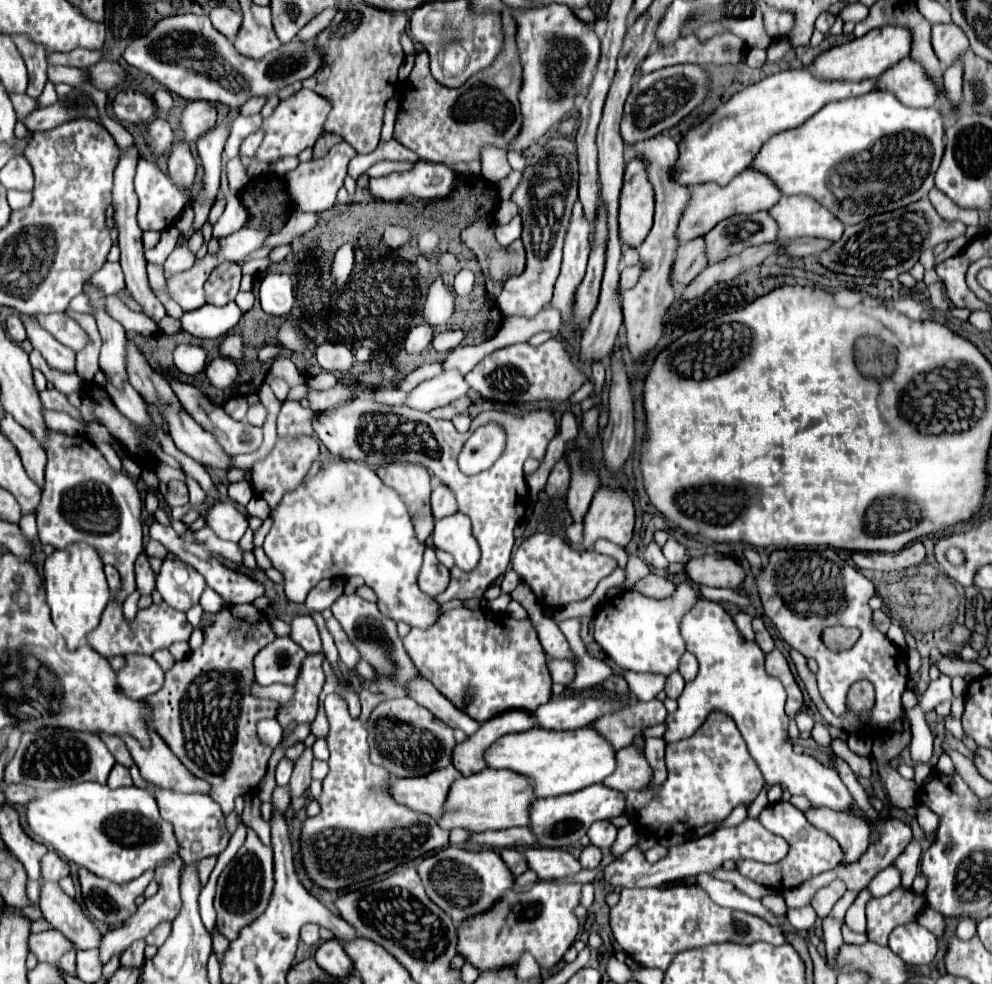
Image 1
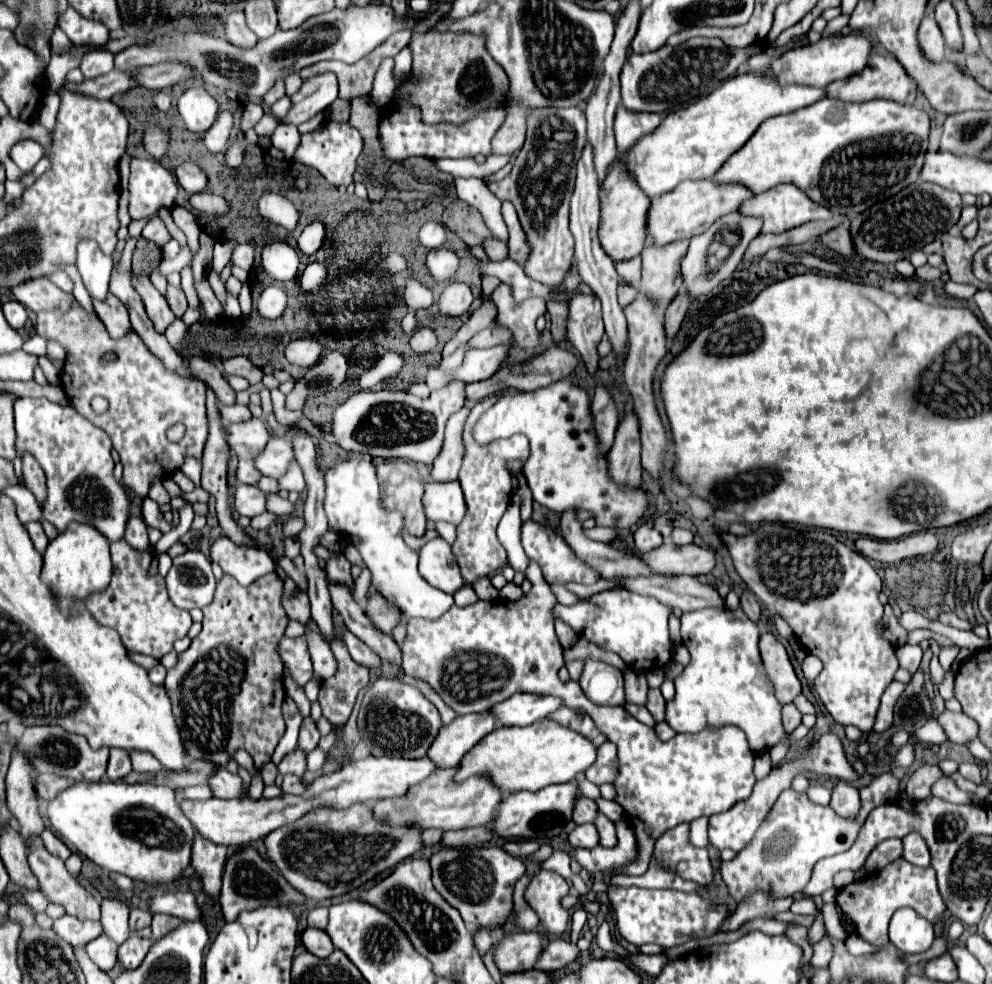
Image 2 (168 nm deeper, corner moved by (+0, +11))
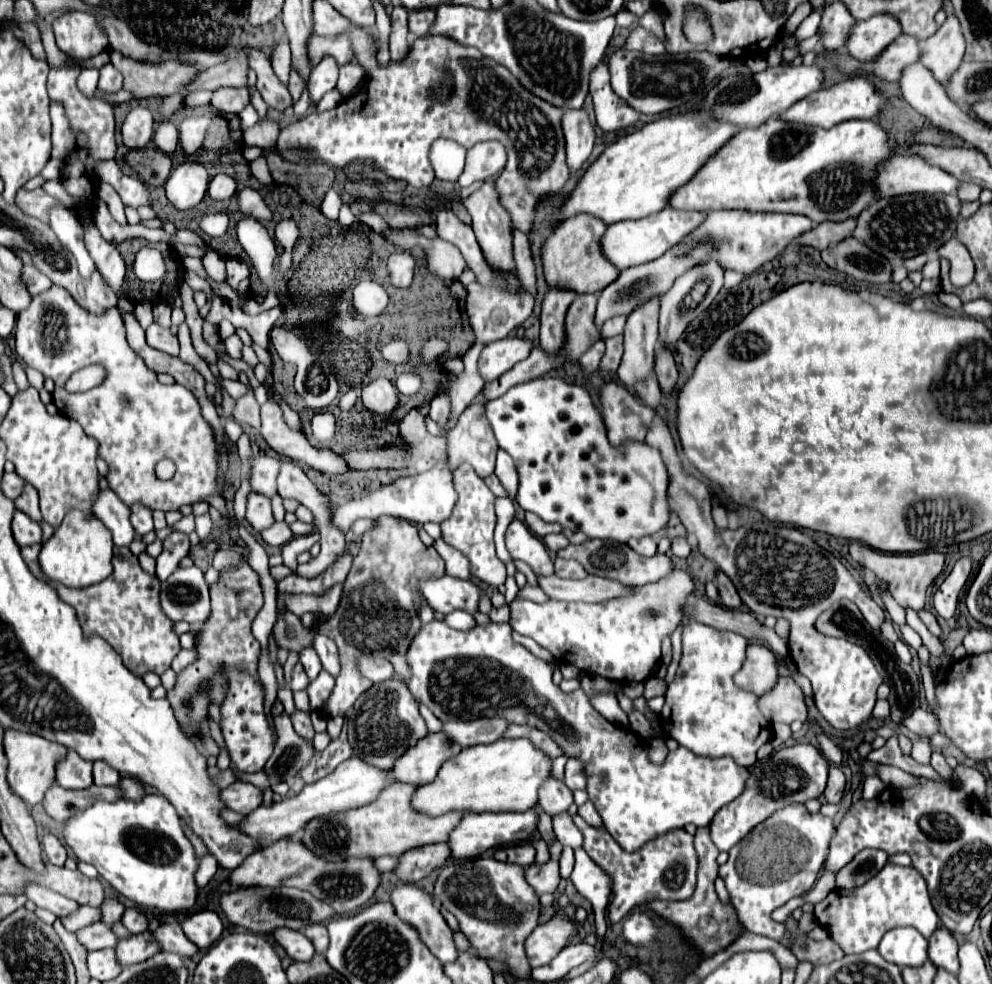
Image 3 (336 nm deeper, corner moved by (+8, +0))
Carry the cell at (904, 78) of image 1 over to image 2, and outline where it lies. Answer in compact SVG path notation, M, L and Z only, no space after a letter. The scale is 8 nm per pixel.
M889 52L883 54L873 54L865 66L863 72L847 78L847 80L837 80L827 88L827 96L839 98L839 100L851 100L851 102L865 102L873 98L887 98L895 100L899 104L913 104L917 96L917 84L915 80L907 74L905 68L901 68L899 60L891 56Z

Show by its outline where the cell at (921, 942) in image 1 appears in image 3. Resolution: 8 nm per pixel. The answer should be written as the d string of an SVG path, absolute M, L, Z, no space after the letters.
M895 927L883 935L877 951L899 967L919 967L927 961L927 939L911 927Z

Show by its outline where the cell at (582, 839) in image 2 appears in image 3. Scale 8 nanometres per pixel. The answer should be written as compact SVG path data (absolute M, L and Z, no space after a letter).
M567 813L567 815L553 815L553 833L555 833L555 837L557 837L557 841L559 841L561 845L579 849L581 843L583 843L583 835L581 835L581 831L573 825L569 813Z

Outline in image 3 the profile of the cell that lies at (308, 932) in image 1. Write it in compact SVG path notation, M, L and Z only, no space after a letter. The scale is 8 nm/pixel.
M315 923L315 925L311 925L311 927L305 927L303 933L305 933L305 937L313 943L313 947L315 947L317 953L325 953L325 951L327 951L329 933L327 933L325 923Z

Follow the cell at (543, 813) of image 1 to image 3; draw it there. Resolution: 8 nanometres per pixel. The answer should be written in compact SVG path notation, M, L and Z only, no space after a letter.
M533 809L525 813L465 813L463 819L459 821L459 827L455 827L455 831L447 839L451 859L479 857L495 847L529 843L533 839L535 827L537 827L537 815L533 813Z

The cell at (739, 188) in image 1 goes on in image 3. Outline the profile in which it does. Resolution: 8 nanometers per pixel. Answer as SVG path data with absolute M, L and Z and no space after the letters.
M665 207L663 211L637 219L637 221L619 221L615 225L609 225L603 235L603 241L601 241L603 257L621 271L627 267L633 267L633 265L647 263L651 259L661 257L667 249L677 245L703 219L705 219L705 213L699 213L699 211L677 211L677 209Z

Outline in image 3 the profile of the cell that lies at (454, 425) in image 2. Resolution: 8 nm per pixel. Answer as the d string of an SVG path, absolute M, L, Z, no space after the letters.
M471 403L459 415L455 429L449 431L449 471L455 471L461 463L471 463L481 477L493 473L499 445L495 443L483 407L485 403Z

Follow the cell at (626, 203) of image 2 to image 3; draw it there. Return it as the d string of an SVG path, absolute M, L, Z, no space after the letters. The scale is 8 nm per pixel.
M577 215L561 223L541 247L545 281L555 289L575 293L599 293L603 287L613 283L613 279L619 275L619 269L611 267L599 249L599 239L603 237L605 229L607 225L591 215Z

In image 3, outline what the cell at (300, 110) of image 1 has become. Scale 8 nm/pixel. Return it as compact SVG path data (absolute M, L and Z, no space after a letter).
M327 57L327 59L321 59L317 63L317 67L313 69L313 73L309 77L309 93L311 93L313 103L321 101L321 97L327 91L335 89L337 77L339 77L339 65L335 63L335 59Z

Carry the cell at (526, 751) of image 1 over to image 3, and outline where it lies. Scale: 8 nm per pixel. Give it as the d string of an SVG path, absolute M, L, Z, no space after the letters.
M499 739L489 745L467 747L443 763L435 781L415 789L411 805L431 817L447 811L527 811L537 801L537 789L551 775L551 765L553 761L529 739Z

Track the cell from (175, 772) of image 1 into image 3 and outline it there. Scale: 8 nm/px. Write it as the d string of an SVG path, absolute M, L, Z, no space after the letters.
M235 781L227 789L223 789L221 795L223 795L223 801L229 805L229 809L243 815L249 815L251 811L255 811L255 807L259 807L263 801L263 791L243 781Z

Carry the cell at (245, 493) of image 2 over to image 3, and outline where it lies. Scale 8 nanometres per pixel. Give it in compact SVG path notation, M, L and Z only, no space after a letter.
M251 493L247 499L247 521L253 525L255 531L269 529L275 523L271 511L271 499L259 493Z

